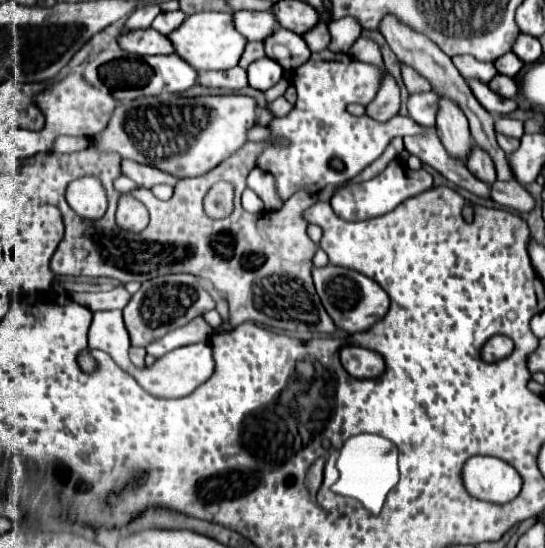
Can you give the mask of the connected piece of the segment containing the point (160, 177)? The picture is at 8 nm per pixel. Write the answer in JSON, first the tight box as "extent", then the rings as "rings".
{"extent":[122,161,176,189],"rings":[[[122,161],[122,175],[130,177],[136,181],[138,187],[144,189],[152,189],[154,185],[160,183],[168,183],[168,185],[176,185],[176,179],[164,171],[156,171],[150,165],[140,165],[134,161]]]}

